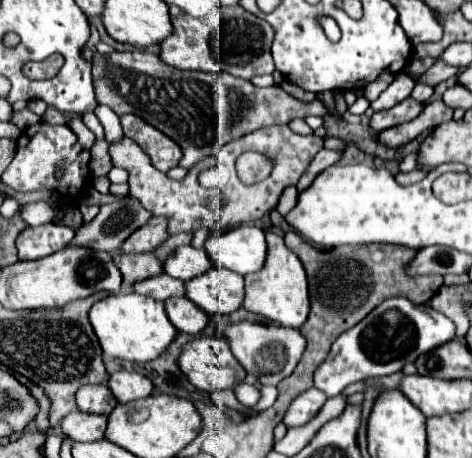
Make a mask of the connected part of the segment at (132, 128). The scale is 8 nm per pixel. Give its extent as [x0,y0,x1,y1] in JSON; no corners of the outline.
[120,114,182,172]

